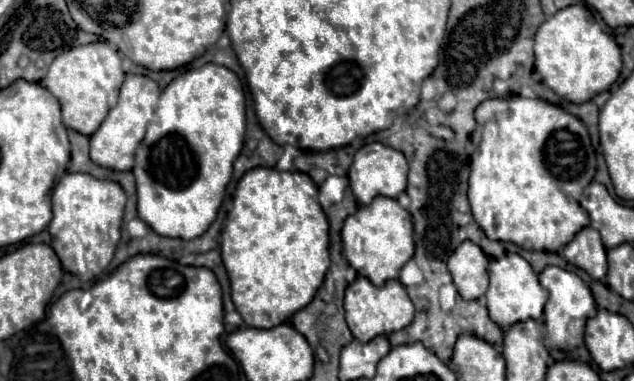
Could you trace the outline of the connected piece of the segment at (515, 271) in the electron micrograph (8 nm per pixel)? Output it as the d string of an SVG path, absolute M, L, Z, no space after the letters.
M508 253L502 259L490 259L488 275L490 275L490 287L486 291L486 305L488 305L490 319L496 325L510 327L518 321L526 321L526 319L538 321L542 317L542 309L544 309L544 303L548 299L548 293L540 285L538 275L532 271L528 261L524 261L516 253Z

